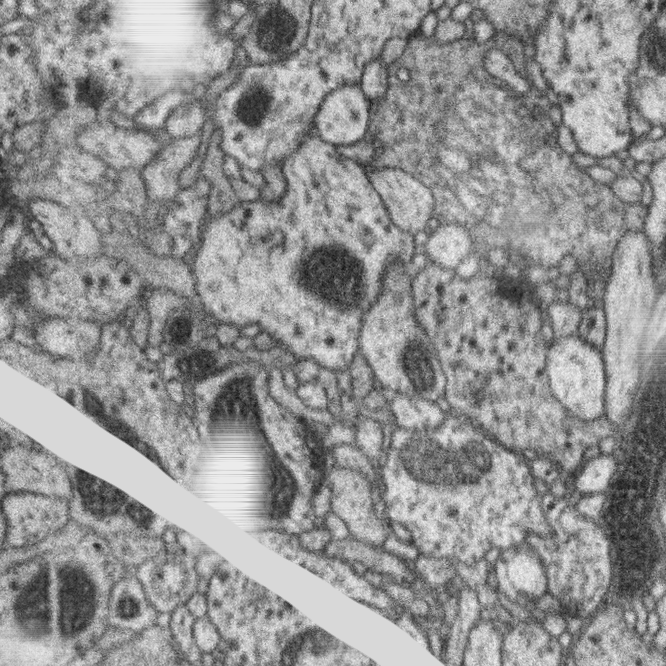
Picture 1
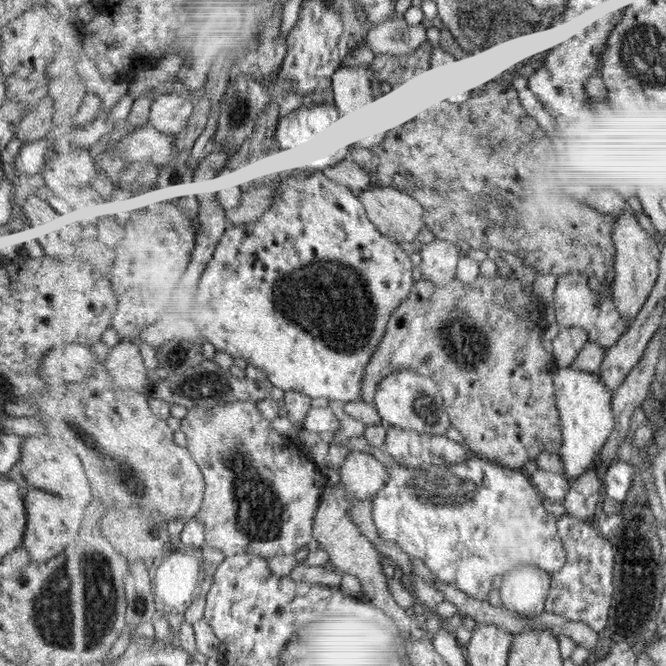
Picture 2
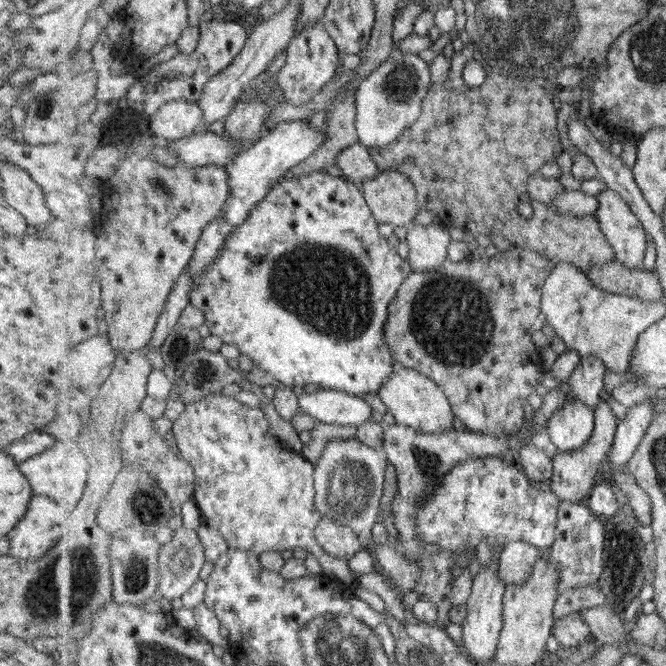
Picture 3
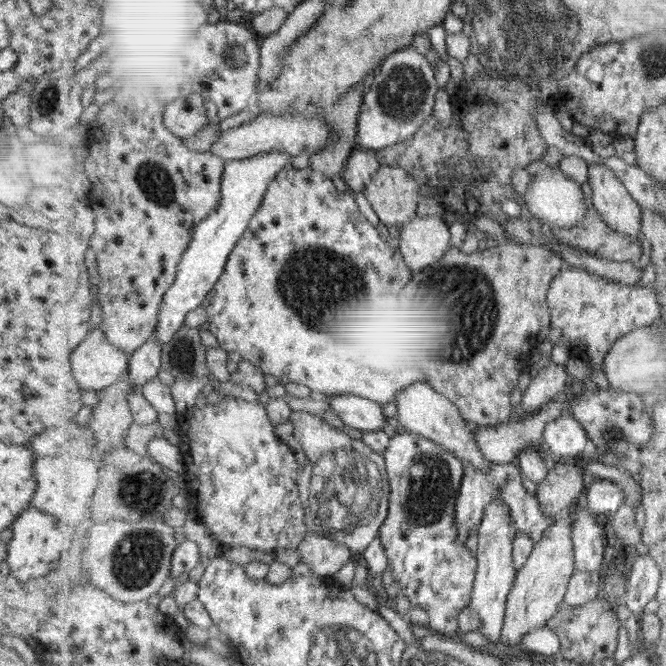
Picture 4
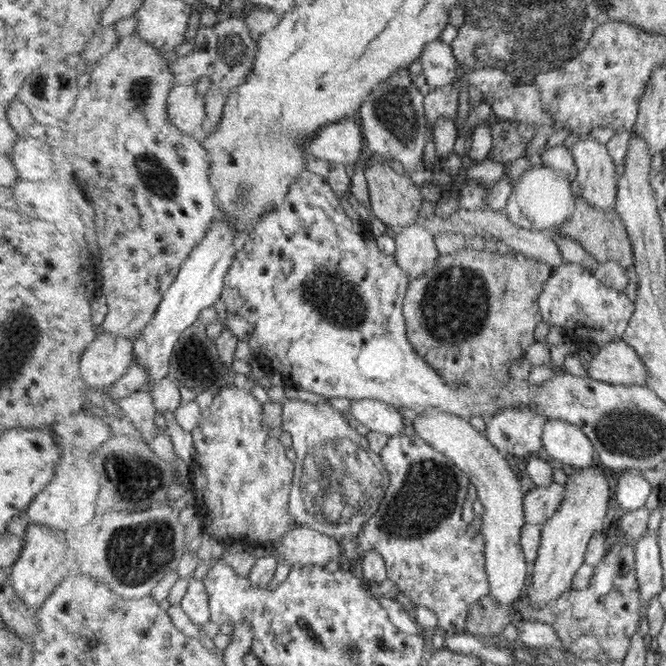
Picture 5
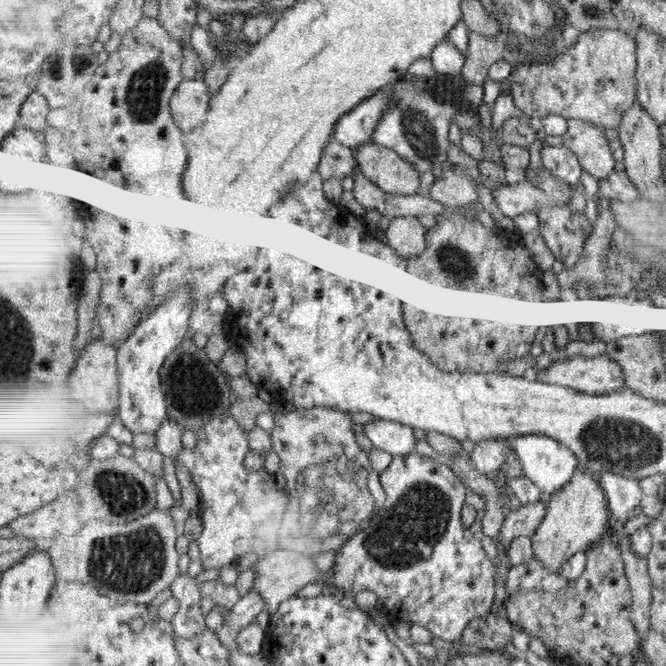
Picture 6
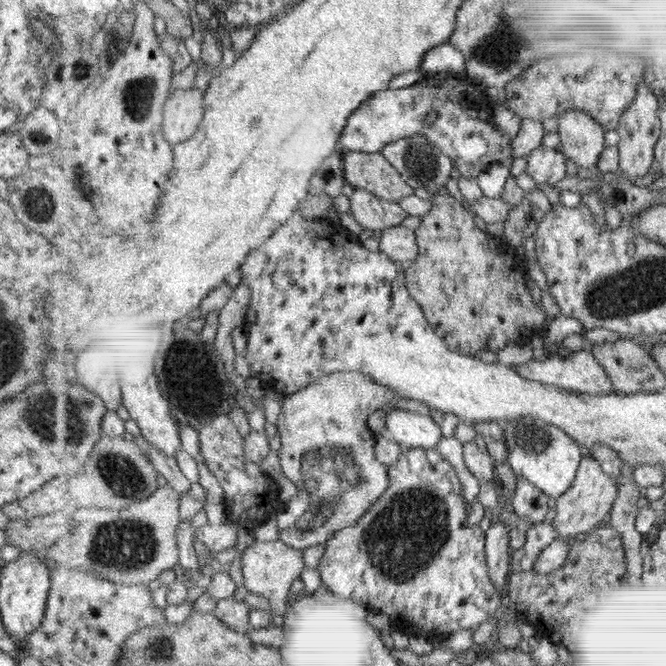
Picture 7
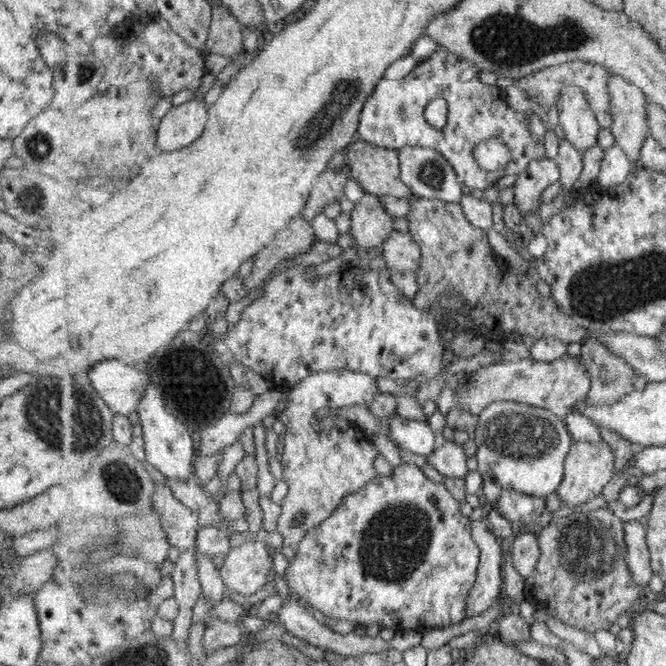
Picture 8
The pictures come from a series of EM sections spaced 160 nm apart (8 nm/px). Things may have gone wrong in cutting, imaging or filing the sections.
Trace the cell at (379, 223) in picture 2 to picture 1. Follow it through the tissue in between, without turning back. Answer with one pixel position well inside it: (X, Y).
(409, 201)

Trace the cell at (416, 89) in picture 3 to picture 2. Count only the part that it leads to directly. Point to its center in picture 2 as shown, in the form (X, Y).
(352, 90)

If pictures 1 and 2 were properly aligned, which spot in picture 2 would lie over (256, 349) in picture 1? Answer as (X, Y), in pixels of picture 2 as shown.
(257, 374)

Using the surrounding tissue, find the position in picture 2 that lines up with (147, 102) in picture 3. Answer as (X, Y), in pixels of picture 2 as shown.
(146, 91)

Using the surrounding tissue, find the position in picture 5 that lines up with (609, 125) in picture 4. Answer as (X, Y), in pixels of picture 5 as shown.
(612, 117)

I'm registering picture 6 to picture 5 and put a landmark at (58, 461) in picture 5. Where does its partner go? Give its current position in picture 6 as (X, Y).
(52, 480)

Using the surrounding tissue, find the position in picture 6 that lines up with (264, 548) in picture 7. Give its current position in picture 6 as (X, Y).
(259, 560)

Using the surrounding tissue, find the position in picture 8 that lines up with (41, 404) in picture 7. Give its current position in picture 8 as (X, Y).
(47, 408)

